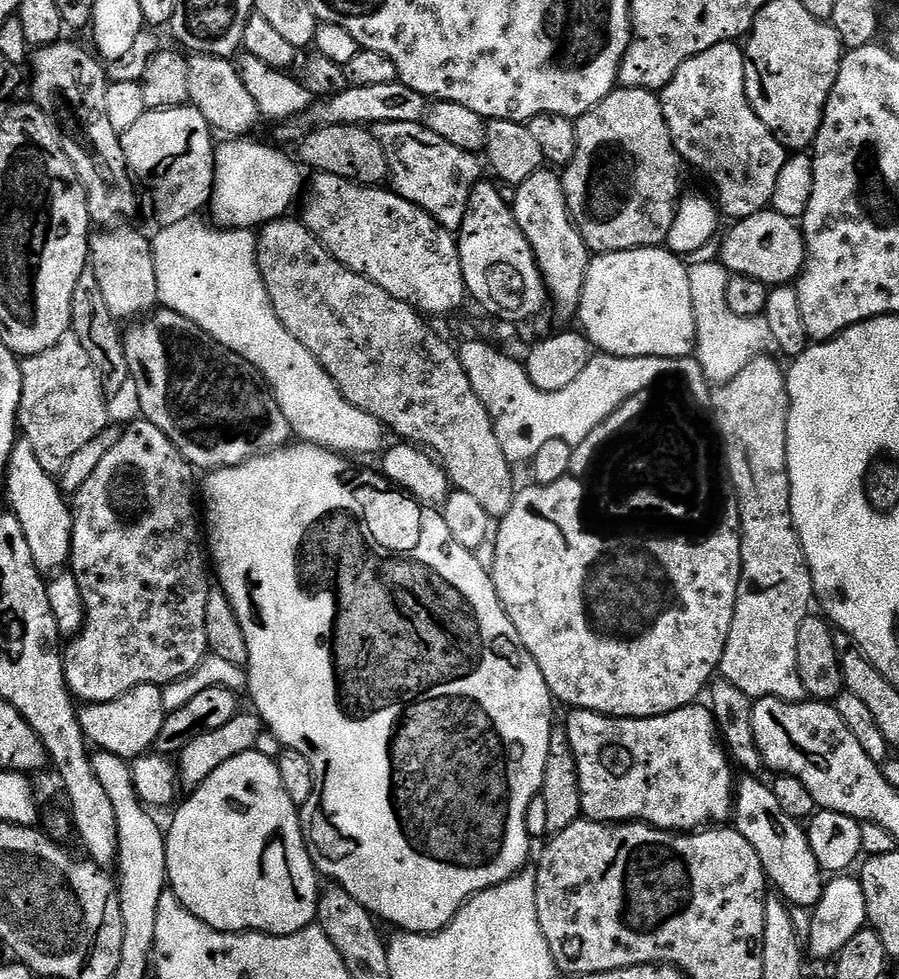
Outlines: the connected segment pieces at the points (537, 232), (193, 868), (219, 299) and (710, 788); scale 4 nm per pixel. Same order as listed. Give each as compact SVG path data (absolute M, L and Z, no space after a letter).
M552 170L530 174L526 182L519 184L515 189L516 200L511 201L511 206L522 234L526 234L526 242L530 242L532 247L540 276L548 290L551 307L556 307L562 319L572 320L579 310L590 253L576 223L572 221L572 215L568 213L563 179L555 171L548 171Z
M260 751L238 754L238 758L230 758L230 762L218 766L218 770L187 797L188 801L175 809L176 817L166 828L168 888L194 918L214 930L285 936L315 921L322 880L308 853L298 806L290 802L290 794L286 794L286 786L282 786L282 774L278 774L275 759Z
M204 218L165 224L159 229L157 236L151 237L160 304L169 312L182 314L190 322L197 324L211 340L217 340L223 348L229 348L247 364L255 366L263 383L278 402L282 414L286 414L286 422L292 428L293 437L297 441L329 448L331 452L338 452L345 458L372 456L376 451L379 453L385 447L384 425L366 414L366 410L350 406L350 402L342 398L338 386L334 386L330 374L326 374L318 358L314 358L314 354L310 354L310 350L306 350L306 346L302 346L302 342L298 342L298 338L294 338L294 334L290 334L290 330L286 330L286 326L278 322L278 314L274 314L270 294L266 294L266 286L258 270L257 233L251 228L208 228L209 221L200 219Z
M688 704L682 710L641 720L621 720L581 708L569 711L566 727L574 762L578 762L583 819L599 824L639 822L679 833L727 825L734 816L734 765L717 733L711 707L702 705Z

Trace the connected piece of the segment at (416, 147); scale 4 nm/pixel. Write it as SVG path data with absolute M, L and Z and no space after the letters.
M386 122L375 125L374 131L378 142L382 142L382 150L386 150L390 184L395 192L402 198L406 198L406 202L418 206L424 212L429 212L445 232L459 233L462 222L466 218L470 194L474 186L482 180L480 176L481 157L475 152L467 152L458 146L450 146L446 138L438 138L438 134L434 134L434 130L425 128L423 123Z

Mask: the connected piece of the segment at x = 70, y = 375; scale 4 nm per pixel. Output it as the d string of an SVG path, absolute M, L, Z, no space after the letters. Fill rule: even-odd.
M74 334L63 336L42 354L23 357L22 402L18 428L23 439L34 446L38 462L46 471L59 474L89 442L94 442L109 427L108 400L104 383L86 354L86 346Z

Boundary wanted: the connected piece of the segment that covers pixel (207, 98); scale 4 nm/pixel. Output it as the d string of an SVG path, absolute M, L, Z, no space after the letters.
M189 55L188 69L190 70L190 104L202 114L202 118L206 118L206 122L212 128L213 133L223 135L228 138L244 138L252 134L256 128L256 123L261 123L262 117L258 110L254 98L246 90L246 86L242 83L240 71L237 70L235 63L231 59L223 60L217 56L198 56Z

